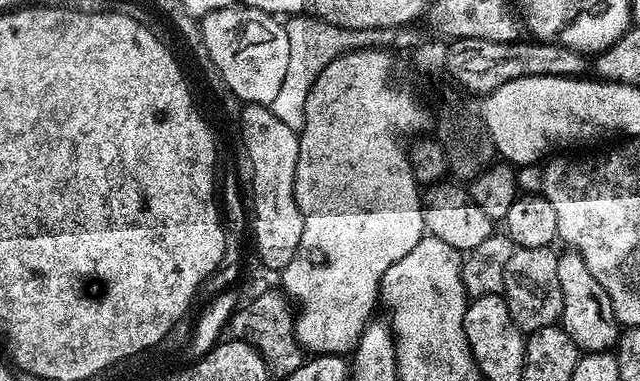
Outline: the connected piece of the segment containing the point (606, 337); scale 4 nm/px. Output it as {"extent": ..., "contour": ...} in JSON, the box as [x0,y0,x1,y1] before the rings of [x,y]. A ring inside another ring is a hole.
{"extent":[557,247,621,353],"contour":[[[570,247],[564,250],[557,259],[557,283],[561,283],[563,296],[561,328],[581,351],[602,353],[610,350],[618,341],[621,332],[621,326],[613,311],[613,303],[609,295],[605,295],[605,287],[601,287],[601,283],[593,279],[589,267],[585,267],[585,259],[581,259],[577,250]]]}

